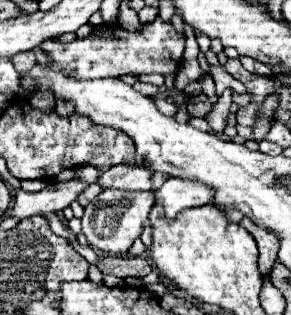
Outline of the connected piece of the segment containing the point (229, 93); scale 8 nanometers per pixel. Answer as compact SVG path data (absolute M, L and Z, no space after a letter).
M226 89L212 110L205 116L211 129L215 132L222 132L225 128L226 119L230 113L233 94L234 91L232 89Z

